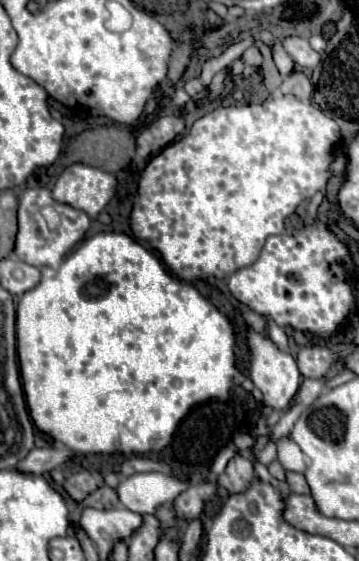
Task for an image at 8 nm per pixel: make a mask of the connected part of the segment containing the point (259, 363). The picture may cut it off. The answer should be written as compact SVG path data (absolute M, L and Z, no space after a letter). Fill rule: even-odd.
M249 331L249 337L247 337L247 345L249 345L249 351L251 351L251 365L249 365L249 377L253 381L253 385L257 389L261 389L263 393L263 399L267 405L271 405L275 411L283 411L291 405L297 389L299 389L299 383L301 383L301 373L297 369L297 363L295 359L281 351L265 333L255 333L255 331Z

